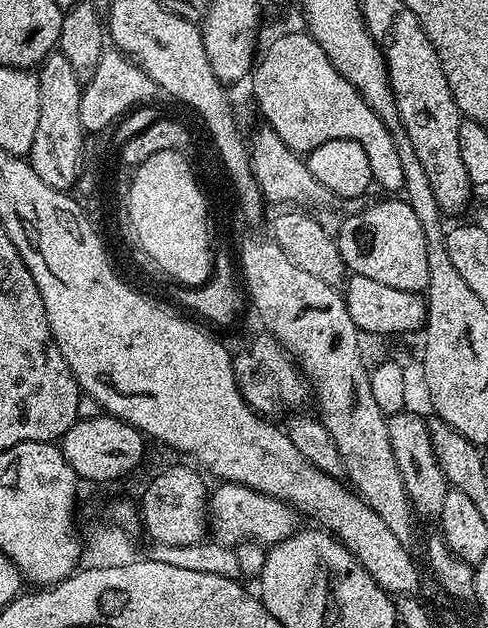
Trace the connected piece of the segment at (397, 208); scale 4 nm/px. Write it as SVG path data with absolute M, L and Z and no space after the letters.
M382 197L379 203L363 206L355 215L347 215L341 220L336 232L336 242L340 257L347 268L360 277L372 277L372 281L380 281L380 285L392 285L392 289L425 292L428 285L428 253L424 241L424 229L420 225L420 217L412 213L412 205L402 197Z

